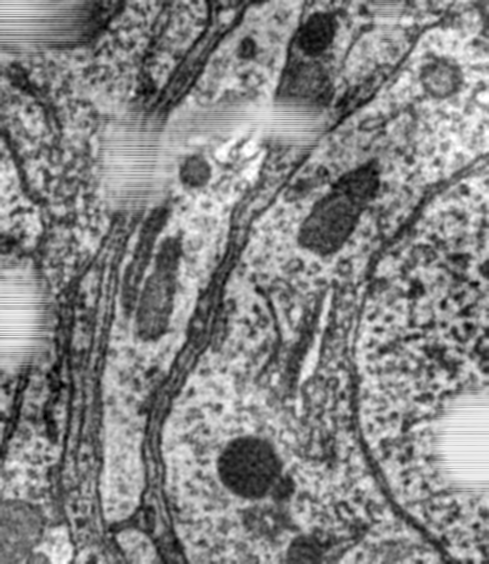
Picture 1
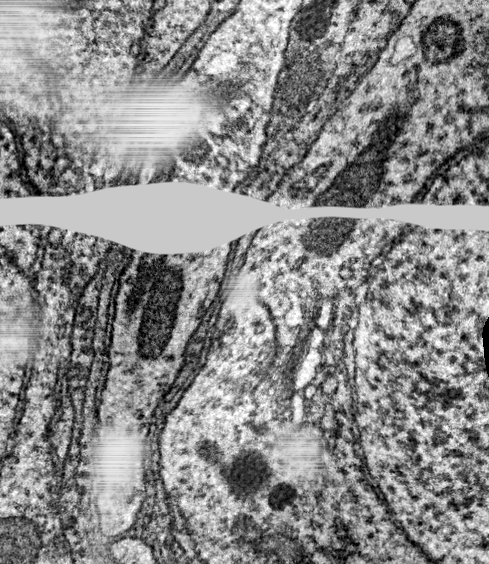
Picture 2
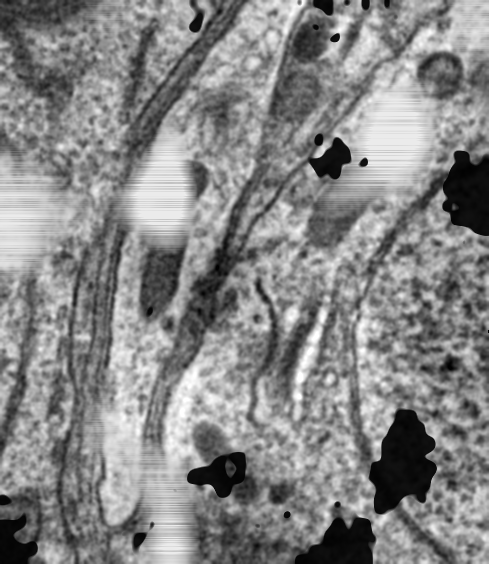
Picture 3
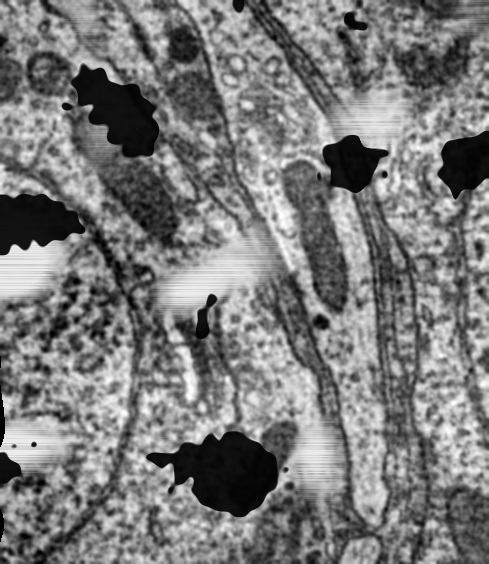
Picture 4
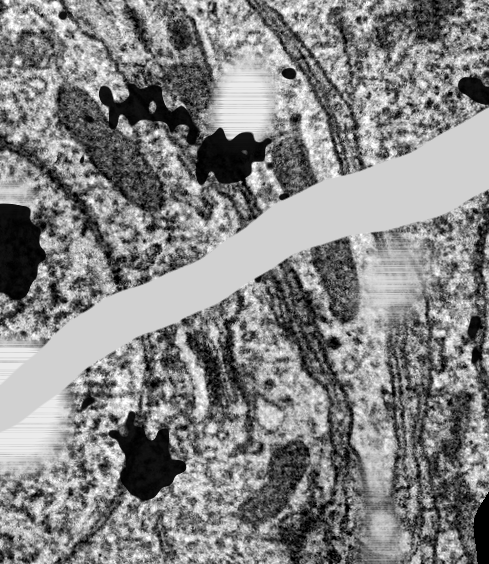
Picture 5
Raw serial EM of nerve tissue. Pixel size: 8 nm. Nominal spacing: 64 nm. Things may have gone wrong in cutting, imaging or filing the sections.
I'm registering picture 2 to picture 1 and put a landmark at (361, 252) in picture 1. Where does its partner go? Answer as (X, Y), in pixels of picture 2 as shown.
(361, 256)

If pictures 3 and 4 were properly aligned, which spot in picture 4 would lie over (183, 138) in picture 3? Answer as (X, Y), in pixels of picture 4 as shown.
(305, 138)

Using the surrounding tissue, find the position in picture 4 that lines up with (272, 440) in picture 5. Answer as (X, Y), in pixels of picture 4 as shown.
(262, 422)

